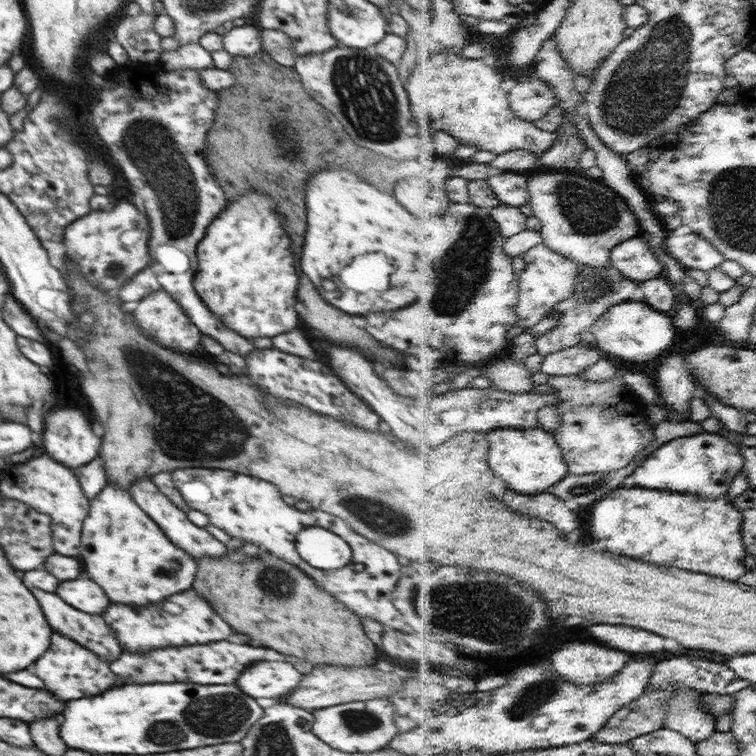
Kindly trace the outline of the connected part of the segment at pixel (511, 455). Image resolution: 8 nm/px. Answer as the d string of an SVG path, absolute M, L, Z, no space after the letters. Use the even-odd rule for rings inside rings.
M540 425L534 428L498 428L489 433L489 439L493 444L490 464L496 471L496 477L503 479L510 488L520 494L542 495L550 492L556 484L562 482L572 472L556 434L542 429Z

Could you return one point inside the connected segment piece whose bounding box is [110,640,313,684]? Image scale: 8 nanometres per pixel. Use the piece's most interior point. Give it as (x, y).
(222, 662)

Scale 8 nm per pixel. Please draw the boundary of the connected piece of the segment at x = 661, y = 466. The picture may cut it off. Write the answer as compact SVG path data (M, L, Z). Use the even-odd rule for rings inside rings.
M704 431L664 443L635 467L624 486L628 489L643 486L654 490L692 493L705 498L722 498L729 495L734 480L745 470L745 466L746 457L741 444L730 442L718 432Z

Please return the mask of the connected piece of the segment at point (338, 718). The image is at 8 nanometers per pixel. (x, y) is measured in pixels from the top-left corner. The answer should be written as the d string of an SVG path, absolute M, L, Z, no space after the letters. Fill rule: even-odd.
M376 698L368 702L350 702L336 704L329 708L316 709L311 731L328 747L348 753L372 753L374 750L386 748L399 734L395 722L392 702L388 699Z

